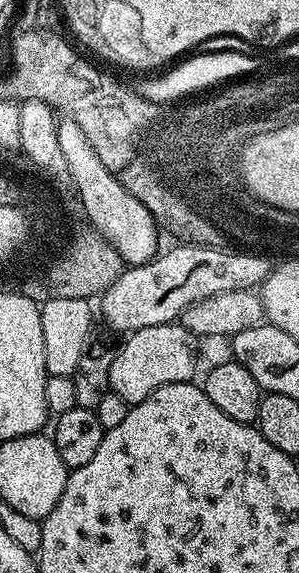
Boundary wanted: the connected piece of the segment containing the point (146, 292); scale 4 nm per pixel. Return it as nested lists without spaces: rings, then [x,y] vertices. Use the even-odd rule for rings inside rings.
[[[177,243],[176,248],[172,248],[168,251],[166,251],[164,254],[159,253],[156,257],[153,257],[152,260],[144,263],[144,264],[137,264],[137,265],[131,265],[130,267],[127,267],[124,271],[122,271],[113,281],[113,283],[106,289],[103,294],[101,295],[101,298],[99,299],[100,302],[100,308],[98,304],[98,310],[100,313],[100,310],[107,322],[105,324],[111,331],[114,331],[118,334],[131,334],[134,332],[137,332],[139,329],[145,329],[148,326],[156,326],[156,325],[164,325],[168,323],[173,323],[174,321],[177,321],[185,312],[185,310],[188,309],[191,304],[197,304],[198,302],[202,302],[206,298],[210,298],[214,294],[222,294],[226,290],[242,290],[243,288],[247,288],[249,290],[255,289],[257,286],[264,283],[264,279],[268,277],[268,273],[270,271],[270,263],[268,264],[269,257],[264,254],[253,254],[251,251],[248,250],[238,250],[240,252],[223,252],[223,247],[220,246],[213,246],[208,247],[206,245],[196,245],[196,244],[186,244],[186,243]]]

